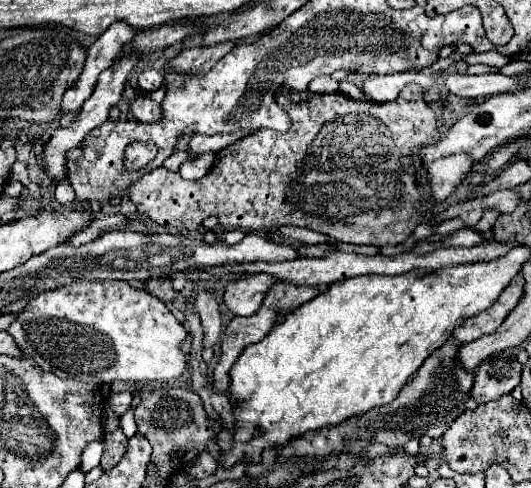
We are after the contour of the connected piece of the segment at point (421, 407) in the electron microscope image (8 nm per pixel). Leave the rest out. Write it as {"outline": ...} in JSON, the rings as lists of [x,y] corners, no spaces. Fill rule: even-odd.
{"outline":[[[450,339],[434,353],[430,353],[430,357],[414,373],[414,379],[408,381],[408,385],[400,391],[400,395],[390,405],[350,417],[340,427],[324,427],[324,429],[306,433],[278,447],[278,455],[326,457],[328,453],[342,449],[342,445],[346,445],[348,439],[378,441],[394,449],[402,449],[404,443],[408,443],[410,439],[420,439],[424,435],[432,439],[440,439],[442,433],[446,433],[446,429],[466,411],[466,401],[470,399],[472,385],[474,385],[474,373],[468,369],[462,369],[462,363],[458,361],[458,345],[454,343],[454,339]]]}

